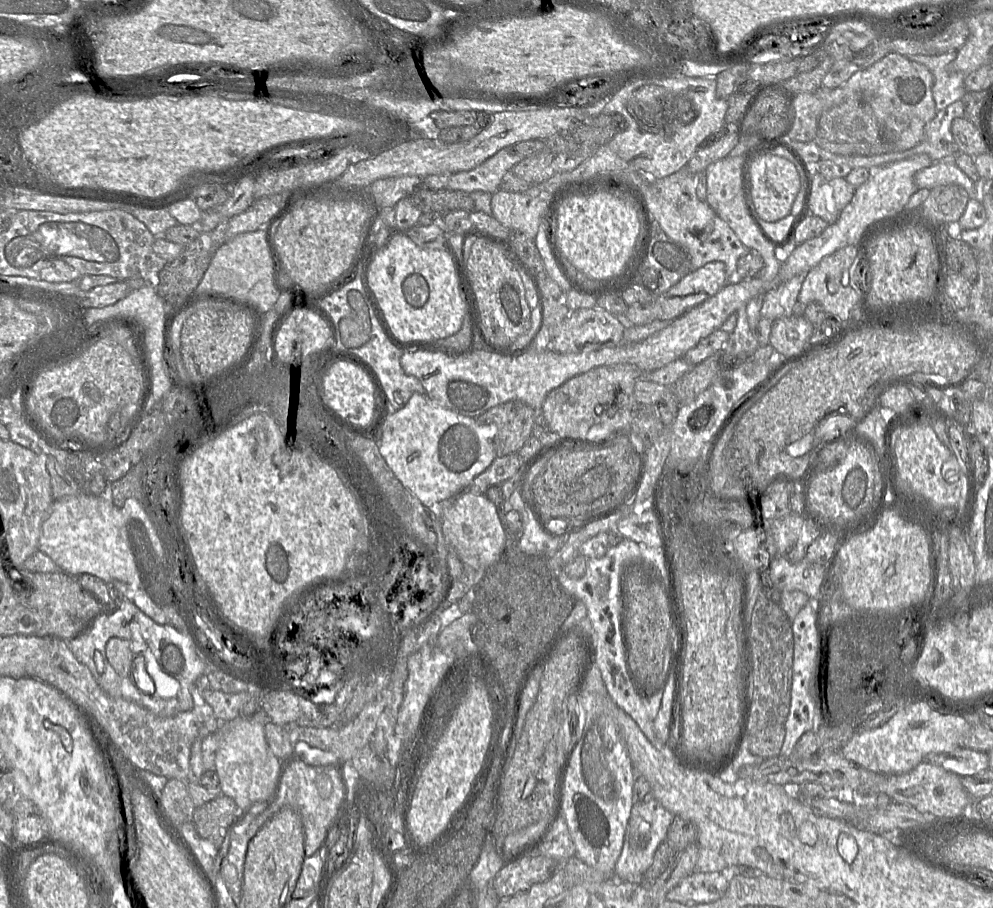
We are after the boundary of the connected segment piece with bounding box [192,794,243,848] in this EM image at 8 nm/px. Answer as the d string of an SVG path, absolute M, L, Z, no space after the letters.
M222 794L196 807L192 822L202 838L220 848L229 828L242 814L234 800Z

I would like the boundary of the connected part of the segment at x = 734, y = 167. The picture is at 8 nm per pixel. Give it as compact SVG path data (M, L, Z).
M758 134L740 135L738 144L729 156L711 163L706 168L706 202L728 224L747 249L756 250L761 255L764 268L759 273L758 278L763 281L771 281L777 277L782 263L786 261L790 250L796 246L793 241L790 245L786 245L783 250L778 247L788 242L798 218L789 215L777 222L767 222L754 212L757 220L755 221L748 210L743 194L743 164L752 152L754 148L752 146L758 142L759 138Z

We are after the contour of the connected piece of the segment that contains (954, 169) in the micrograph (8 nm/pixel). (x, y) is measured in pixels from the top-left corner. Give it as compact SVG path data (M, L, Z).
M953 160L932 161L931 164L914 176L917 188L931 191L935 187L958 185L964 188L969 197L975 198L976 184Z

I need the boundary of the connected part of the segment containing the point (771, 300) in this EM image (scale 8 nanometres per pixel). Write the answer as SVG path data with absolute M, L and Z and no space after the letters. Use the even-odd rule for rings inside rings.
M794 277L763 295L761 316L769 321L796 314L803 277Z

